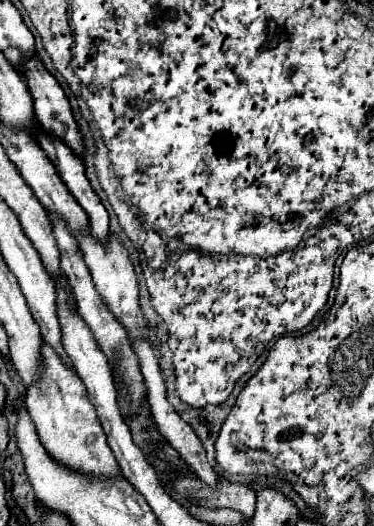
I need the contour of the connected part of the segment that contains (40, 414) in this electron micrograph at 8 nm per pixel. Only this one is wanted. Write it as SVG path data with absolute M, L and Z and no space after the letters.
M41 346L39 352L39 378L27 388L25 396L27 410L35 420L39 438L47 452L59 460L61 464L69 464L81 472L101 474L109 478L121 476L119 464L107 446L107 438L103 436L103 428L95 414L93 404L87 400L87 390L79 376L61 364L59 356L51 346Z

